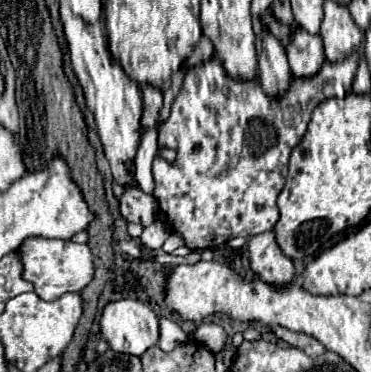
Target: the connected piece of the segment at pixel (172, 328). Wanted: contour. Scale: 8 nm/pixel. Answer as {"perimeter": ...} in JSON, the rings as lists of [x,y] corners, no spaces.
{"perimeter":[[[160,317],[160,339],[158,339],[158,347],[162,351],[172,351],[178,343],[182,343],[186,339],[188,339],[188,333],[184,333],[178,323],[174,323],[172,319]]]}

